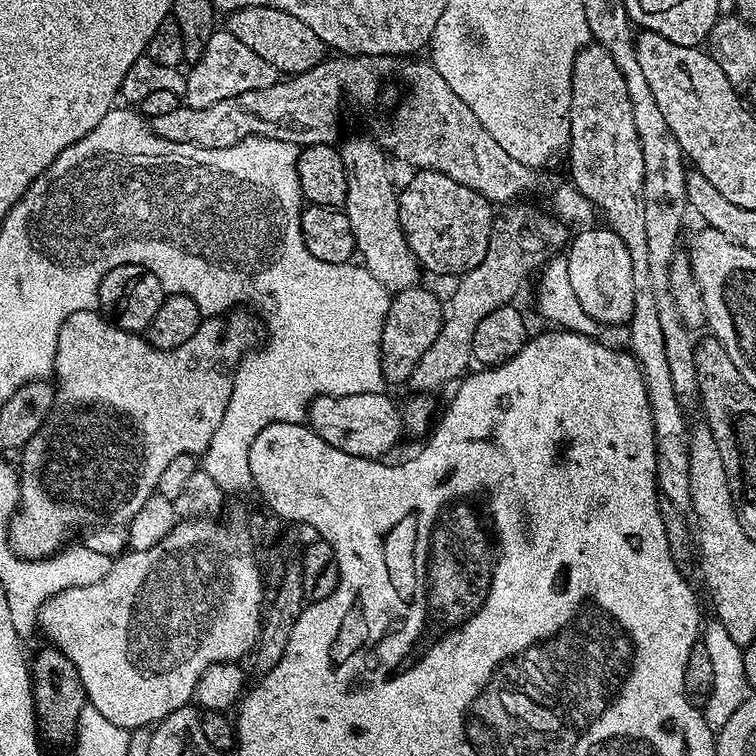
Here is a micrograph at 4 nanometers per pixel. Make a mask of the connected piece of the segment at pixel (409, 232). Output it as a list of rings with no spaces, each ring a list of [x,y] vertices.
[[[429,168],[416,170],[411,173],[408,185],[398,192],[400,202],[400,225],[402,234],[414,254],[414,258],[420,264],[425,273],[437,272],[440,276],[452,276],[459,278],[465,272],[474,270],[482,258],[486,258],[486,246],[490,242],[490,230],[494,219],[494,205],[482,194],[478,194],[476,188],[462,186],[462,182],[454,182],[441,172],[435,172]]]

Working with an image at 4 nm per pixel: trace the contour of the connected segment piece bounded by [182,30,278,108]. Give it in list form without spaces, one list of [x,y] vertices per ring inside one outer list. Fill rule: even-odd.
[[[218,30],[206,42],[206,50],[202,58],[198,58],[186,72],[186,90],[182,100],[187,107],[205,108],[214,102],[222,102],[222,98],[234,98],[238,94],[246,94],[250,90],[262,90],[276,83],[278,73],[270,62],[258,58],[254,50],[249,50],[243,42],[238,42],[234,34],[227,30]]]

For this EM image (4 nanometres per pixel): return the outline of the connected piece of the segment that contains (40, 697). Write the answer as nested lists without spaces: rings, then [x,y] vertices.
[[[51,646],[31,657],[30,675],[32,678],[32,702],[36,706],[38,732],[45,741],[52,744],[71,745],[76,738],[76,723],[86,703],[84,687],[78,678],[78,670],[62,650]]]

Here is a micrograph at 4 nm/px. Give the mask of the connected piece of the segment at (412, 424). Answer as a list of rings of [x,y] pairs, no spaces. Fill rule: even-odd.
[[[384,392],[318,396],[308,405],[306,423],[322,442],[358,458],[380,460],[400,440],[404,428],[412,436],[423,437],[433,427],[434,412],[427,395],[412,394],[404,404],[404,412]],[[425,431],[425,432],[424,432]],[[424,432],[424,433],[423,433]]]

